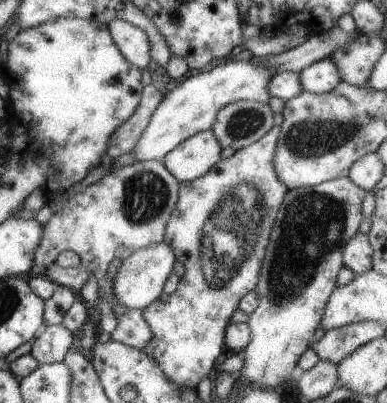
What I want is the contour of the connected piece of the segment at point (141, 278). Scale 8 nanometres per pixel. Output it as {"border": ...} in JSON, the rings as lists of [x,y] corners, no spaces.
{"border":[[[166,240],[162,243],[148,245],[138,249],[136,253],[122,260],[122,265],[113,280],[114,299],[123,308],[141,310],[159,299],[164,289],[164,283],[176,265],[177,255]]]}

